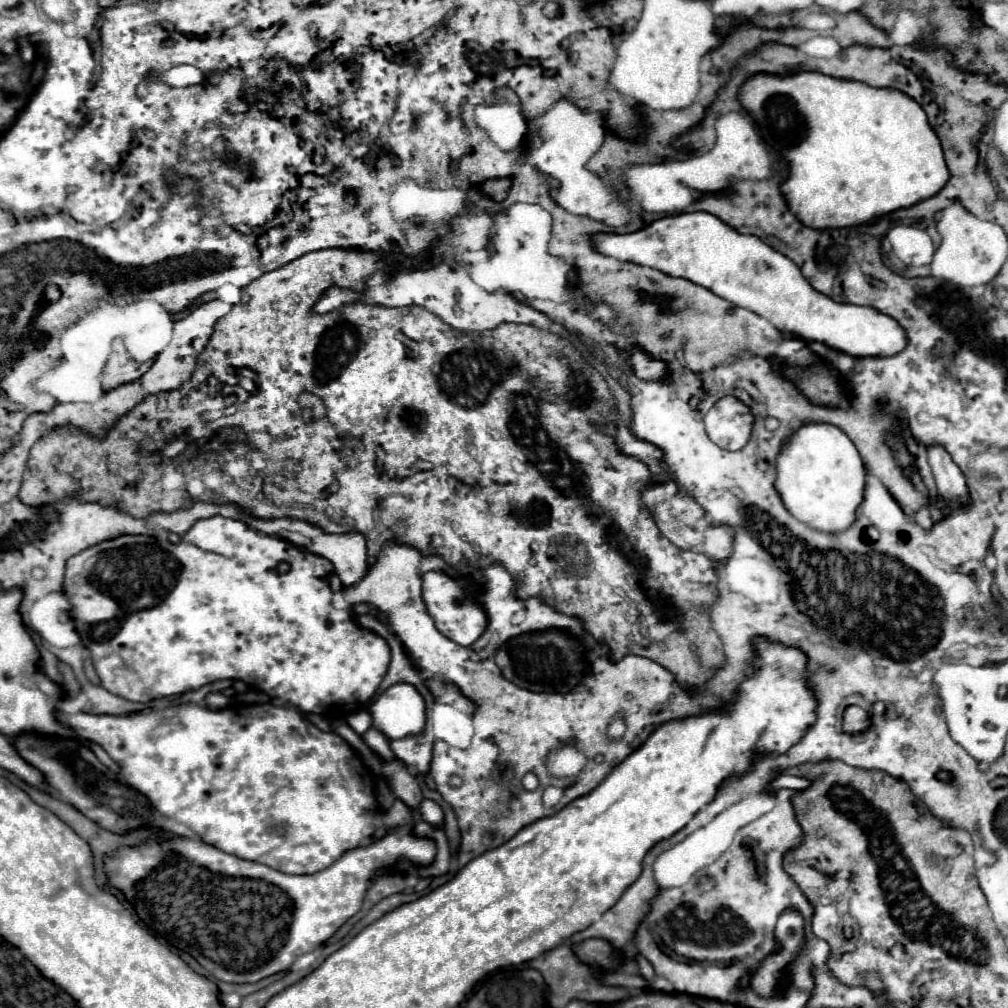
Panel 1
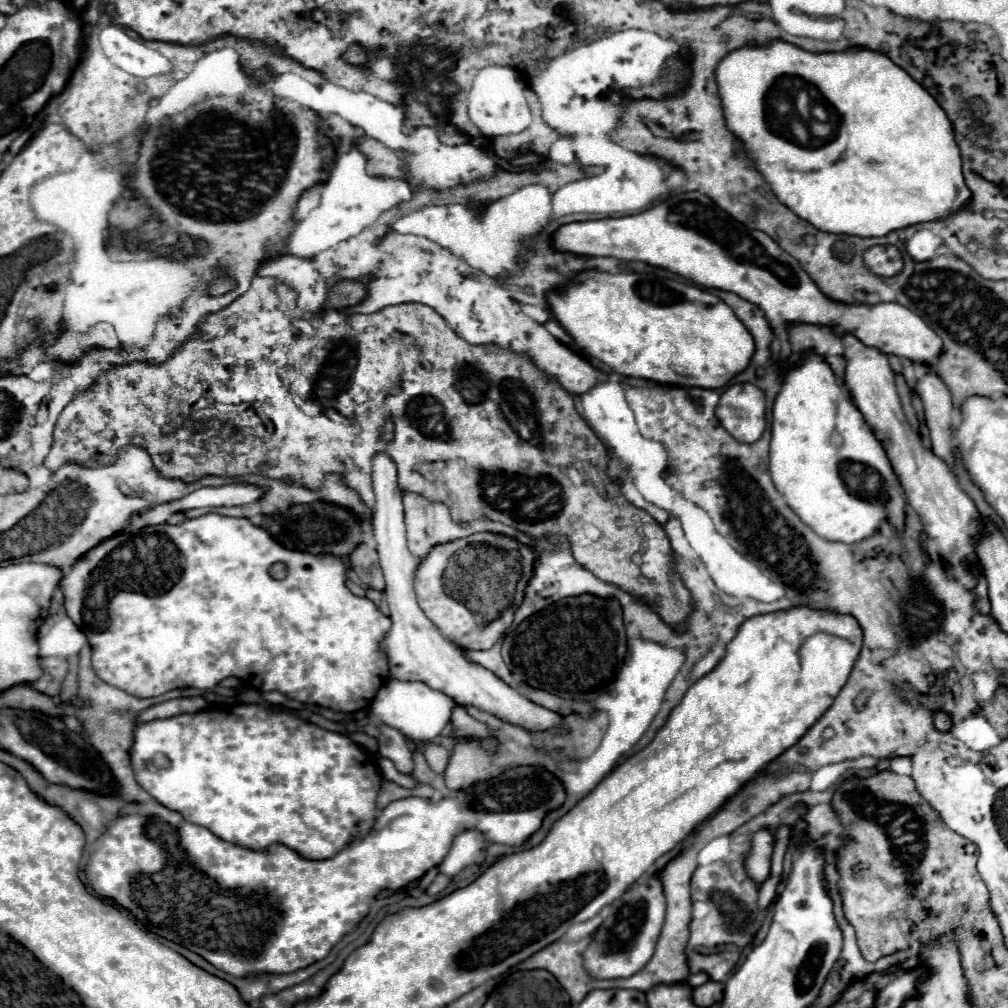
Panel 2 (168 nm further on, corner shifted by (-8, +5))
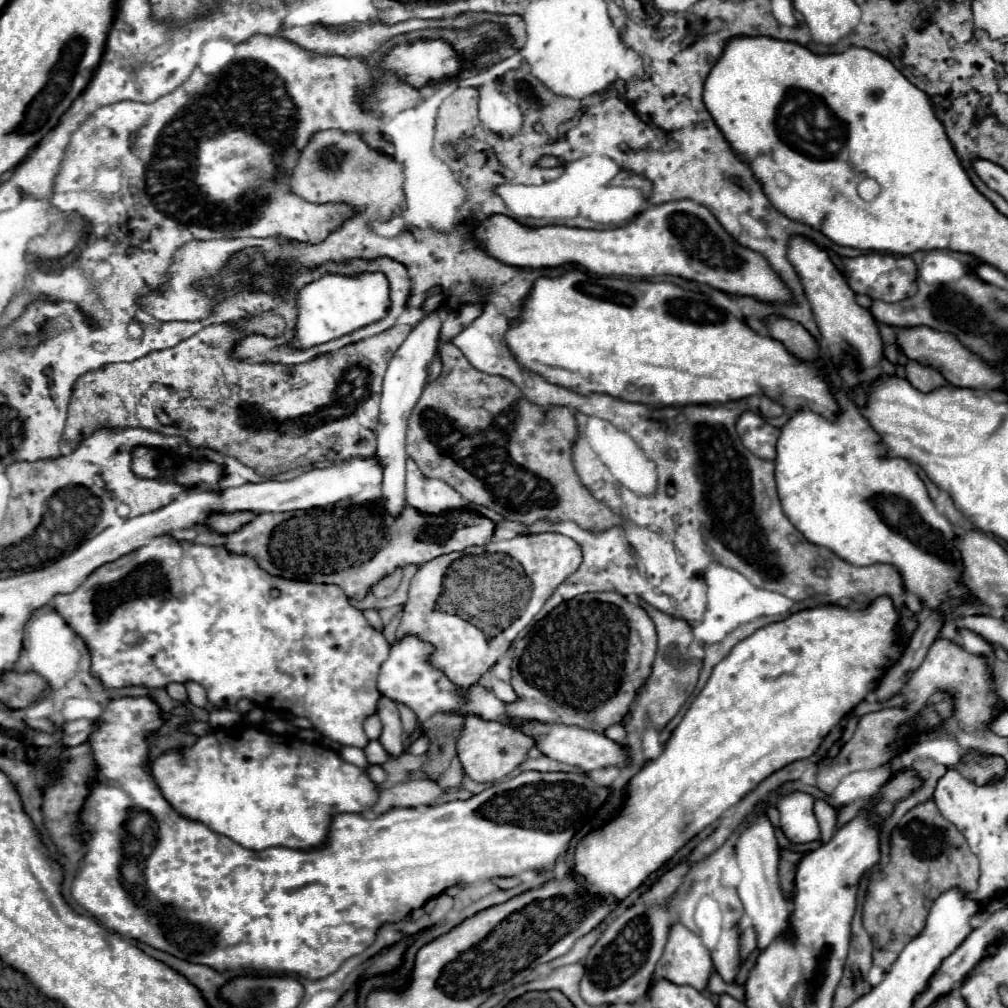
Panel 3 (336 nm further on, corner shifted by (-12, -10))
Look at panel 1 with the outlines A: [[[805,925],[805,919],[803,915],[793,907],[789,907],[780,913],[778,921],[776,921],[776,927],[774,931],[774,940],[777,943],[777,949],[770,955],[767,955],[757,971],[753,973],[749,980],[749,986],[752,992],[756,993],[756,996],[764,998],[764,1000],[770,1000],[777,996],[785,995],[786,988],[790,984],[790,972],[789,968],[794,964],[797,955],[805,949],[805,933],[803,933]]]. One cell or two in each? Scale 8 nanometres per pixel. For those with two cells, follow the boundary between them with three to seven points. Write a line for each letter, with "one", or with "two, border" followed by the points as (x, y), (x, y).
A: one

